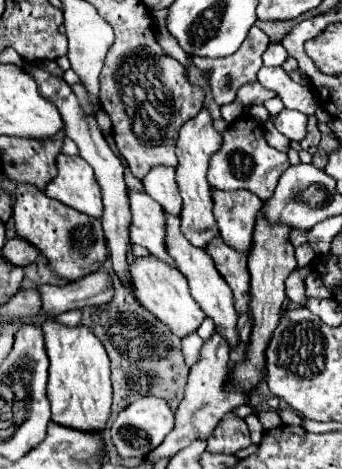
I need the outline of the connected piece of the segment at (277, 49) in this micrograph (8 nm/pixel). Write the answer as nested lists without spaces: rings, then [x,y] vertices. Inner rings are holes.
[[[281,43],[270,44],[262,56],[263,65],[281,66],[287,57],[288,53]]]

